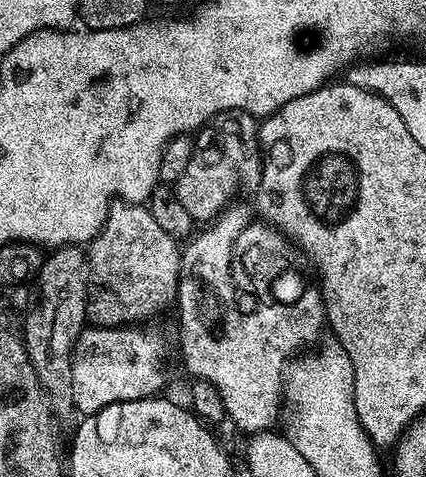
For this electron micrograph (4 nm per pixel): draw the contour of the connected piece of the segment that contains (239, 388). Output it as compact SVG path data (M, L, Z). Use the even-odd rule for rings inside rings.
M208 227L202 230L201 233L200 232L201 231L198 231L196 235L184 245L181 254L181 281L177 287L177 299L175 301L176 307L181 307L181 356L185 359L185 368L190 372L190 377L211 382L215 386L215 390L219 390L219 398L223 398L225 415L230 425L233 423L239 431L245 432L244 434L268 432L276 425L273 423L276 422L277 415L279 415L280 412L282 415L283 412L283 389L287 375L287 365L294 359L292 356L295 355L300 348L309 348L313 343L316 345L318 341L322 339L322 337L320 338L321 331L326 331L327 317L325 315L325 304L319 304L315 298L309 300L309 294L313 296L313 292L305 292L305 296L301 298L301 302L297 302L297 304L291 306L291 308L277 306L275 302L273 302L273 304L237 304L237 302L231 302L231 268L227 268L227 262L229 262L227 234L225 234L225 230L211 230Z

